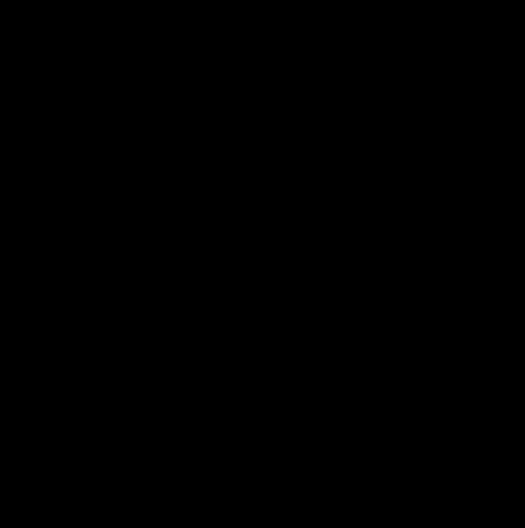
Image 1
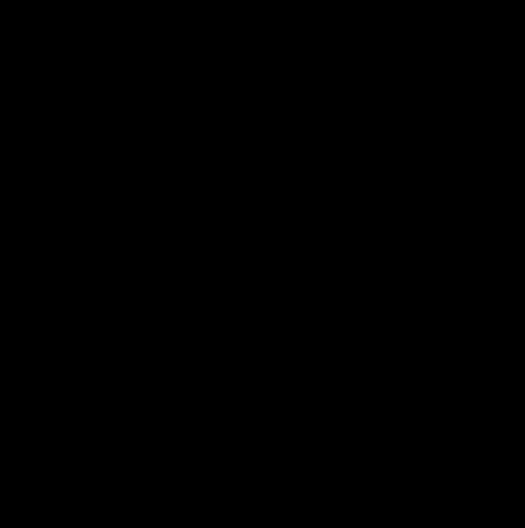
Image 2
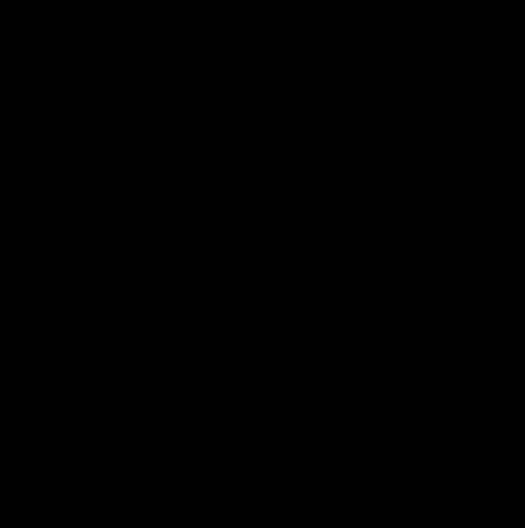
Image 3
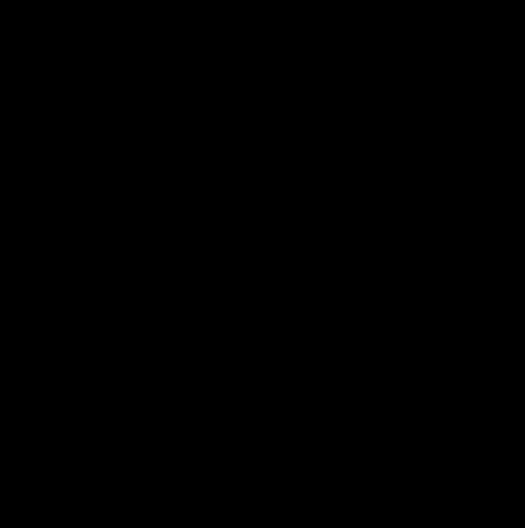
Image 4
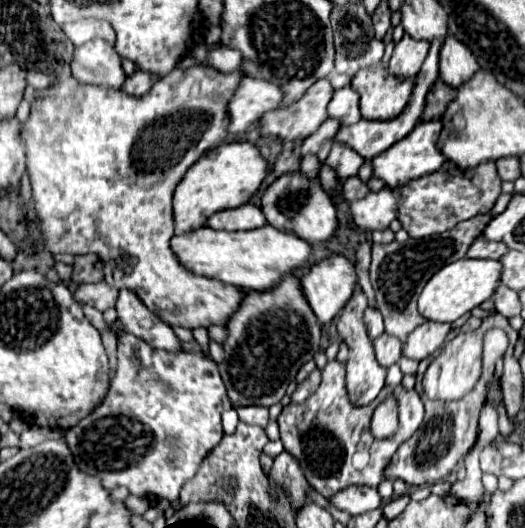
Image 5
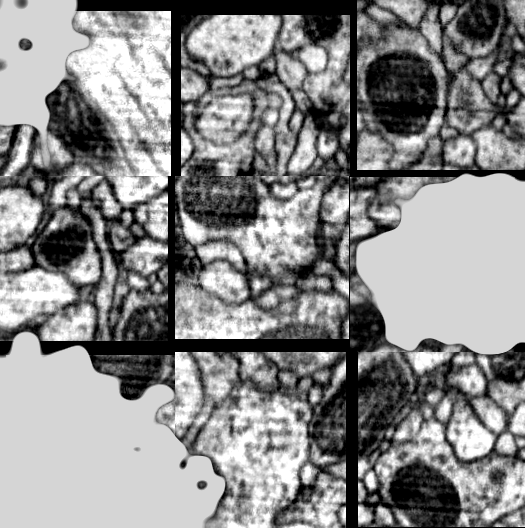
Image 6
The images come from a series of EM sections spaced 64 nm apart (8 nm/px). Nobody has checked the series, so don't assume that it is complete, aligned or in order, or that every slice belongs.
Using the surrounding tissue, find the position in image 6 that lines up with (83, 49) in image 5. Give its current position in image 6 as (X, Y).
(209, 262)

